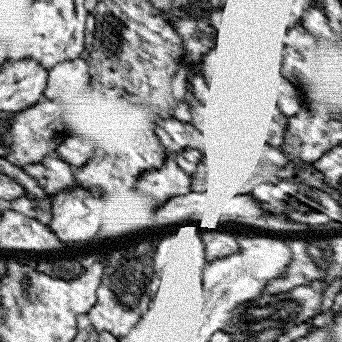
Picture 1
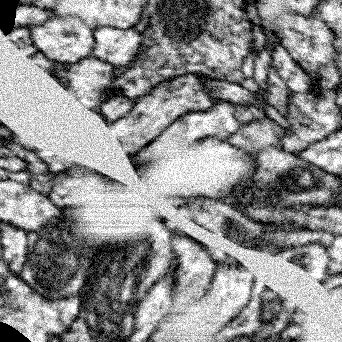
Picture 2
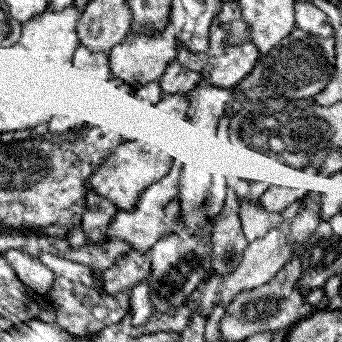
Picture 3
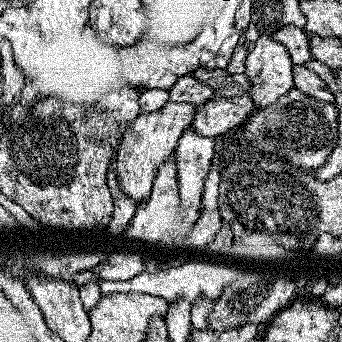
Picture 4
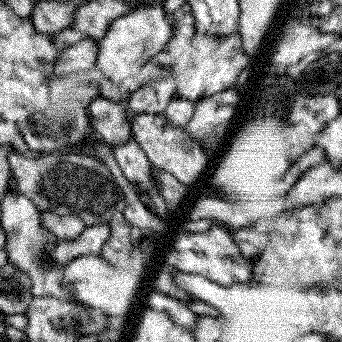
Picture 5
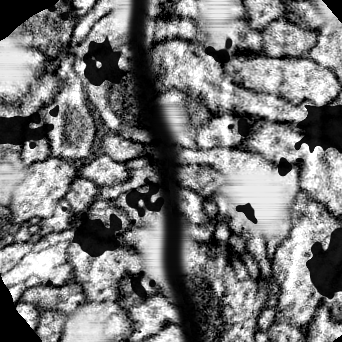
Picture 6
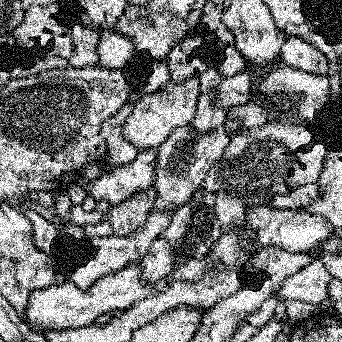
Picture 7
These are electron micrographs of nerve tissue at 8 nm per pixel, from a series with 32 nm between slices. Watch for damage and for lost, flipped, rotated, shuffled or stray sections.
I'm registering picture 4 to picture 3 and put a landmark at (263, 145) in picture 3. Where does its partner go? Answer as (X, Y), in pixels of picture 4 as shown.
(255, 217)

